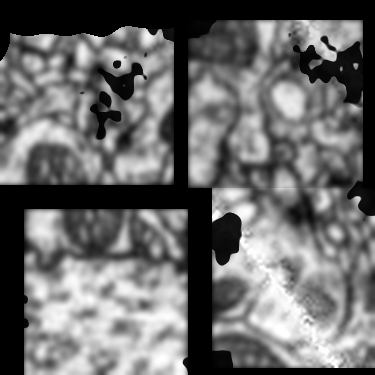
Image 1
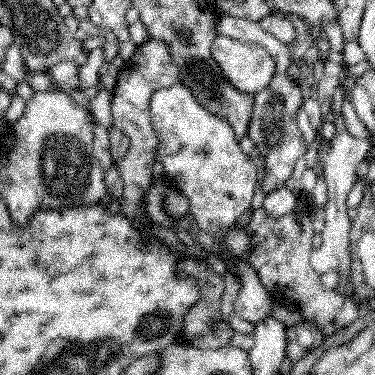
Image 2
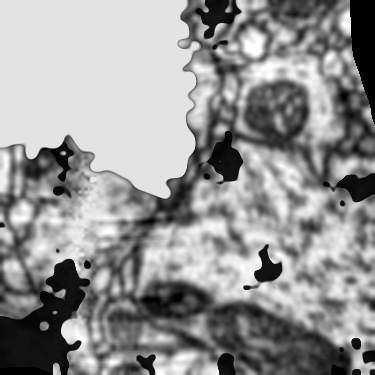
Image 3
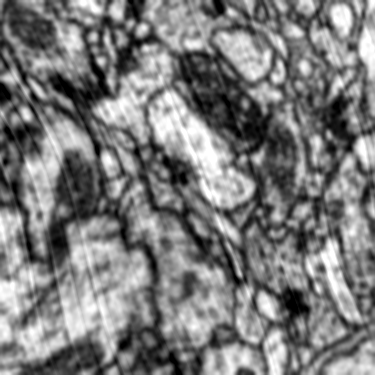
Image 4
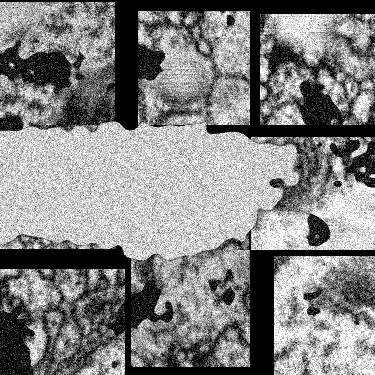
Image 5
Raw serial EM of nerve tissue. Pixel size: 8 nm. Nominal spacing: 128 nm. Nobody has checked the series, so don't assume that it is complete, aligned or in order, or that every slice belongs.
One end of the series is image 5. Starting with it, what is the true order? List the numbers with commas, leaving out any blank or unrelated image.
5, 1, 3, 2, 4

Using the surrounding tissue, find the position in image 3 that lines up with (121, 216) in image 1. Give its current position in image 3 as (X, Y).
(252, 102)

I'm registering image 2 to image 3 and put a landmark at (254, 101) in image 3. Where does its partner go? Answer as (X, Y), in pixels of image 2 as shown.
(78, 146)

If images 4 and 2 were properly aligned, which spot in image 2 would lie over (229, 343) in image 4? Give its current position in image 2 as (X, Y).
(215, 348)

